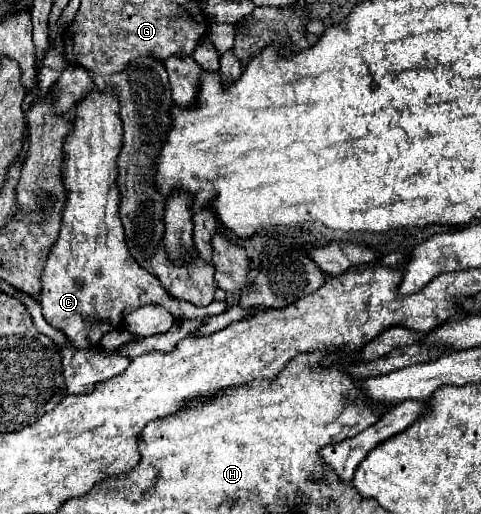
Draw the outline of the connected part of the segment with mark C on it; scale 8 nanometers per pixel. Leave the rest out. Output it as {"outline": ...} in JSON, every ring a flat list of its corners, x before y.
{"outline":[[94,91,86,99,78,103,76,119,74,119,74,131,66,137,64,151,64,187,66,187,66,207,62,211,62,229,56,245,52,247,48,255,48,263,42,273,42,291,40,291,40,305,44,319,64,331,68,339,72,341,74,349,62,349,62,367,64,367,64,381,68,393,90,393,98,381,112,379,120,373,124,373,130,365,130,359,124,355,112,355,100,349,98,341,104,333,114,331,120,327,122,317,126,311,138,309,142,305,162,305,166,311,170,311,176,319,204,319,210,315,220,315,228,309,226,301,212,301,206,307,194,307,188,301,180,301,170,297,156,275,140,267,128,253,126,239,124,239,124,227,118,217,118,201,120,193,116,187,116,157,122,147,122,121,118,117,118,101,114,93,102,93]]}

